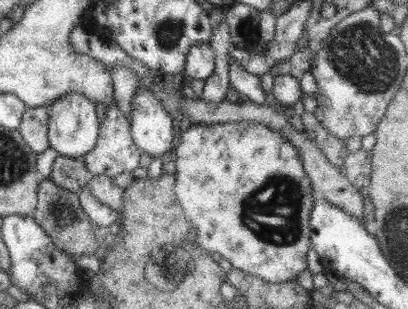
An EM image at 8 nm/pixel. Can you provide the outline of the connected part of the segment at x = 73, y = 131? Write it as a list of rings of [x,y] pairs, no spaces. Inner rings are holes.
[[[68,92],[49,106],[48,141],[59,155],[69,158],[83,158],[95,145],[98,139],[99,121],[95,112],[95,102],[78,92]]]

